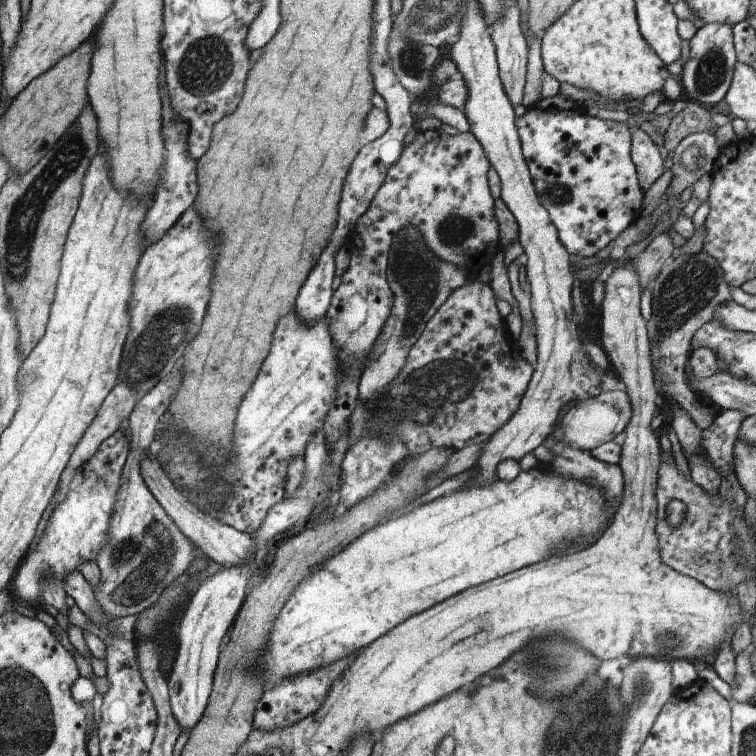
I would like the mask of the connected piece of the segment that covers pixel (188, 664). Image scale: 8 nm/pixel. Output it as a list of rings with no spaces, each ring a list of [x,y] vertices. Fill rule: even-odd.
[[[236,566],[223,567],[212,578],[201,581],[186,605],[186,612],[180,620],[178,638],[176,638],[177,654],[167,679],[170,706],[181,732],[191,732],[200,722],[205,708],[209,704],[208,696],[213,692],[212,678],[214,668],[220,656],[220,642],[228,628],[232,626],[236,614],[240,614],[240,606],[244,606],[248,578],[252,578],[251,568]]]

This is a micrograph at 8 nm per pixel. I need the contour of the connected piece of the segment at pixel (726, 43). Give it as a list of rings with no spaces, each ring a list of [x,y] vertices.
[[[705,24],[689,40],[689,59],[683,66],[678,81],[690,100],[698,104],[716,105],[725,98],[737,61],[732,38],[733,26],[730,24]]]

